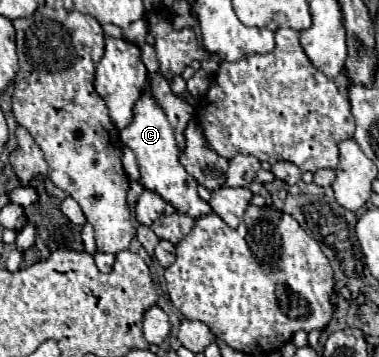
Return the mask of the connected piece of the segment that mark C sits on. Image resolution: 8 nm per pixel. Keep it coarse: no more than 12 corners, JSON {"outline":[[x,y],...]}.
{"outline":[[149,93],[121,141],[141,183],[193,219],[211,205],[179,161],[173,127]]}

